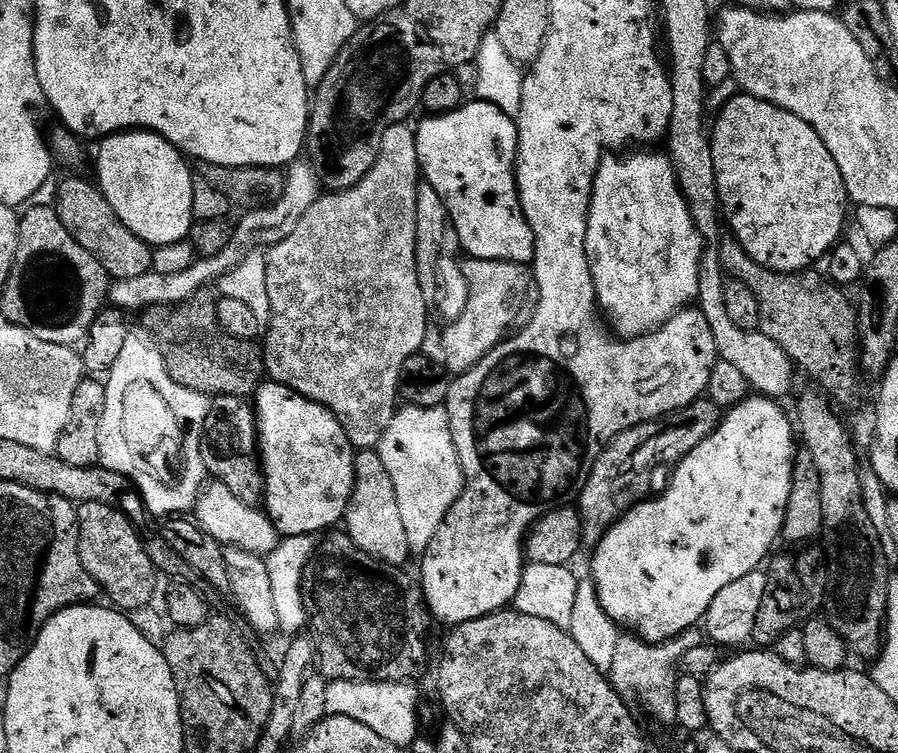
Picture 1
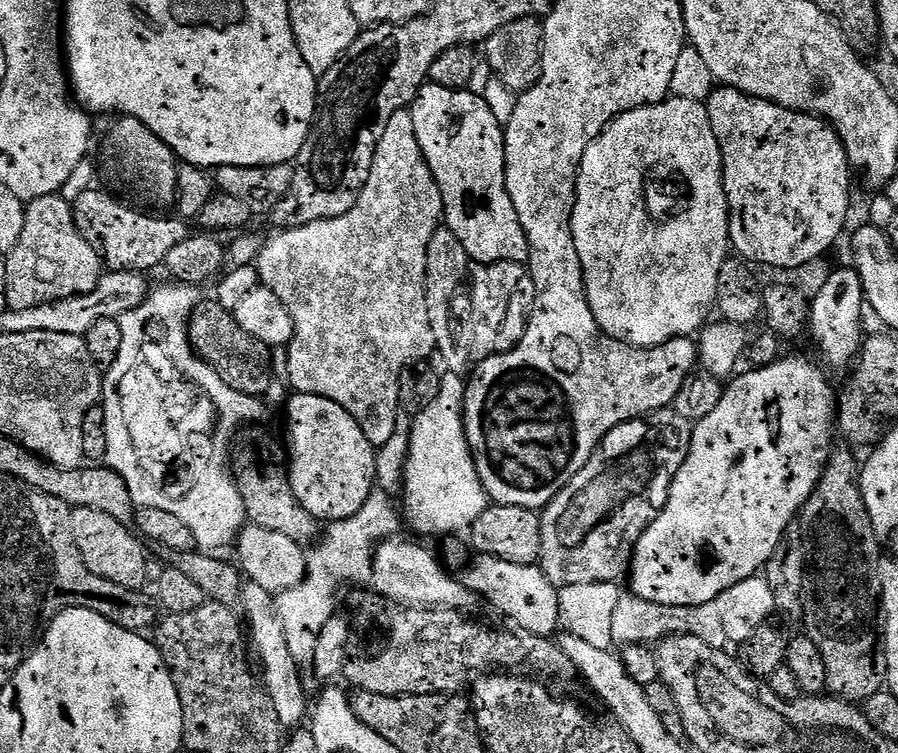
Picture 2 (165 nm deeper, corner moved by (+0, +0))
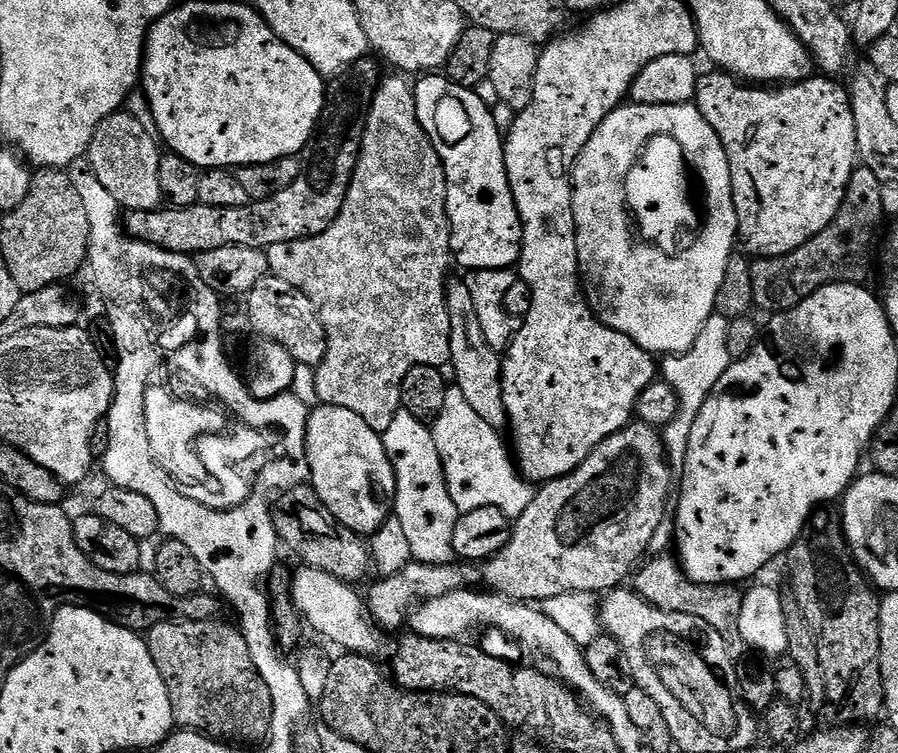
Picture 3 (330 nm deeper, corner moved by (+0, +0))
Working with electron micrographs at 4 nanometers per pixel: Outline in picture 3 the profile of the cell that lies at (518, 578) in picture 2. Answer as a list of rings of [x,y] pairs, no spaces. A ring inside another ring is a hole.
[[[403,410],[394,414],[394,422],[384,433],[384,449],[396,471],[394,518],[402,522],[402,531],[410,541],[410,554],[418,564],[453,563],[452,531],[458,519],[450,490],[446,486],[442,458],[432,437],[432,429],[414,414]]]

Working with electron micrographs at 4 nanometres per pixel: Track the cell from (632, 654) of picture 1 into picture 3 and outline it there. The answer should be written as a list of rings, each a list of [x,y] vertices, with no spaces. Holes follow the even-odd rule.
[[[668,554],[652,556],[647,562],[641,563],[635,573],[635,580],[634,590],[646,602],[667,612],[681,612],[682,614],[690,614],[694,618],[702,618],[702,622],[714,626],[719,639],[724,639],[724,644],[728,647],[730,655],[740,656],[746,652],[744,639],[738,630],[738,614],[742,612],[744,592],[737,585],[694,582],[685,575],[684,569],[680,567],[679,563]]]

